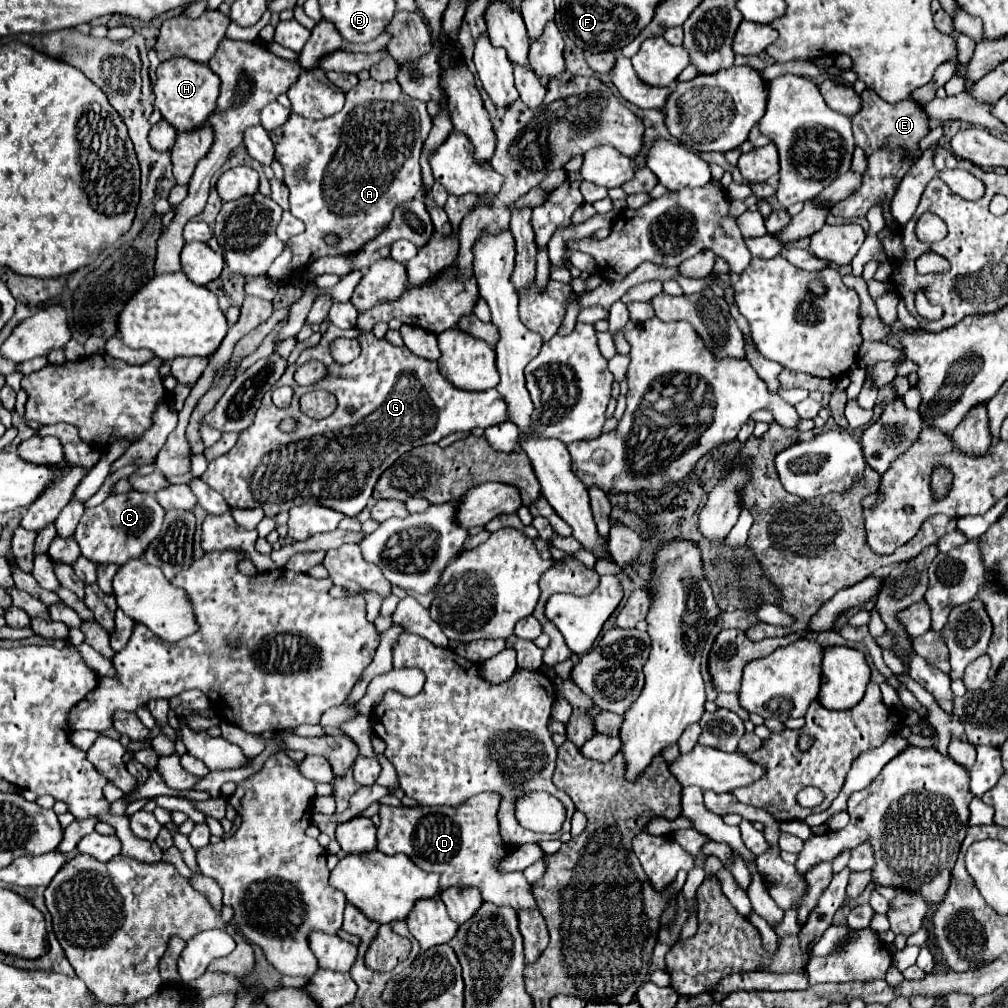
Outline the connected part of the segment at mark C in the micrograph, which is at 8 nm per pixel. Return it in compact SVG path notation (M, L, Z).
M139 491L117 493L117 495L109 495L101 505L85 509L73 537L79 543L81 553L93 563L123 565L125 561L143 555L147 545L159 535L163 517L165 517L165 509L157 503L153 495Z

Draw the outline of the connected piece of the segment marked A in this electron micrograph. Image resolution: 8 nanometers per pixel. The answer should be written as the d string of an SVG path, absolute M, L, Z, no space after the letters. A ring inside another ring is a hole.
M359 81L355 89L347 91L347 103L343 111L323 121L311 121L299 117L295 113L275 131L269 133L271 141L275 143L275 159L283 165L285 177L283 183L289 187L289 205L291 215L305 223L305 231L289 241L293 249L291 271L309 267L315 259L323 255L343 255L355 253L361 249L371 237L379 235L387 223L391 221L393 209L399 203L411 201L421 191L421 167L419 157L423 149L423 141L431 131L431 117L425 109L423 101L415 101L407 97L397 81ZM303 165L307 169L305 179L295 177L295 169ZM335 233L339 237L337 245L327 245L325 235Z

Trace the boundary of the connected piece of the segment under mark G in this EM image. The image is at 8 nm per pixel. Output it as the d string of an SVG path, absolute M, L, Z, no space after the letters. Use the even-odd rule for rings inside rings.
M331 325L329 331L321 337L321 343L317 347L305 349L299 355L299 359L291 367L287 367L283 377L273 385L273 387L281 387L281 385L293 387L295 395L293 395L291 405L287 409L275 407L271 401L271 389L269 389L263 395L261 407L255 415L255 421L251 423L251 427L247 427L239 435L237 445L229 453L225 453L209 463L209 467L201 475L201 479L209 487L219 491L231 509L261 507L265 511L265 517L275 517L279 511L289 511L293 505L317 503L317 505L335 509L347 517L355 517L357 513L361 513L367 507L373 487L375 487L377 479L381 477L381 473L395 459L399 459L399 455L403 455L405 451L421 447L421 445L429 445L429 443L439 443L443 437L447 437L451 433L473 431L475 427L487 429L487 427L503 423L507 419L507 405L501 399L497 389L487 389L483 393L467 393L463 389L455 389L455 385L451 385L439 373L437 361L427 361L423 357L417 357L407 347L395 347L385 339L377 339L373 333L359 337L361 353L357 359L353 359L347 365L335 363L331 357L331 351L329 351L331 341L335 337L351 337L351 333L359 333L359 331L355 327L343 331L335 325ZM313 359L327 365L329 377L325 377L323 381L319 381L313 387L297 385L293 379L295 369ZM313 389L325 389L337 397L339 405L337 405L337 411L333 411L333 415L317 421L317 419L311 419L305 413L301 413L299 399L303 393L313 391ZM285 417L293 417L299 423L297 431L291 435L279 431L279 427L277 427Z

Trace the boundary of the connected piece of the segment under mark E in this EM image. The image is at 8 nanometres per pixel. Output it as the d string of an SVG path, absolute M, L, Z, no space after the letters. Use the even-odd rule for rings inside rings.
M866 89L861 94L861 99L861 111L851 118L851 124L857 147L861 147L867 155L867 171L863 173L861 187L855 193L851 193L847 199L843 199L839 205L833 205L829 213L839 217L853 217L853 215L865 217L871 207L881 205L885 229L891 231L897 227L897 223L891 217L889 205L901 179L911 169L911 165L921 157L919 141L929 133L929 117L923 111L923 107L911 99L891 105L871 89Z

